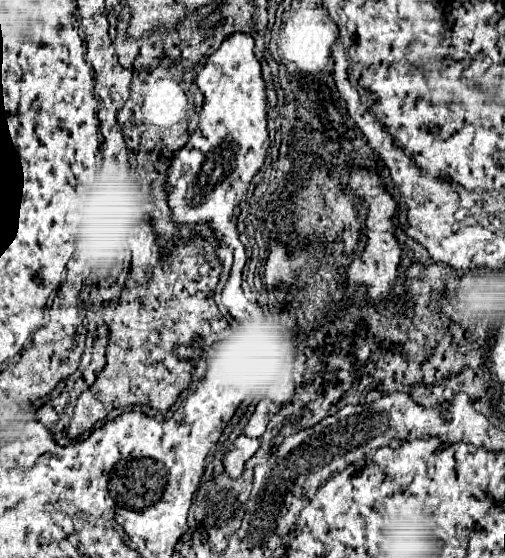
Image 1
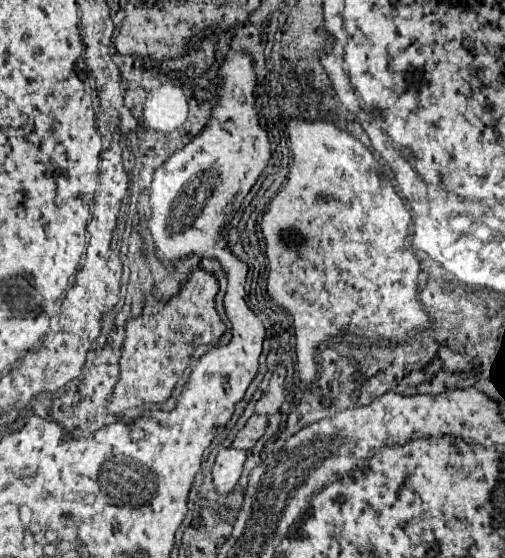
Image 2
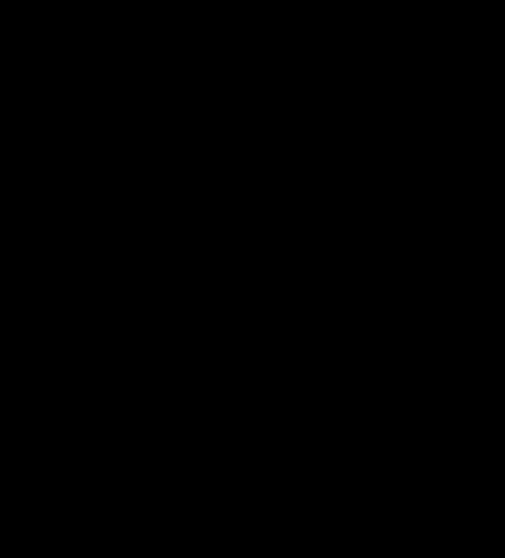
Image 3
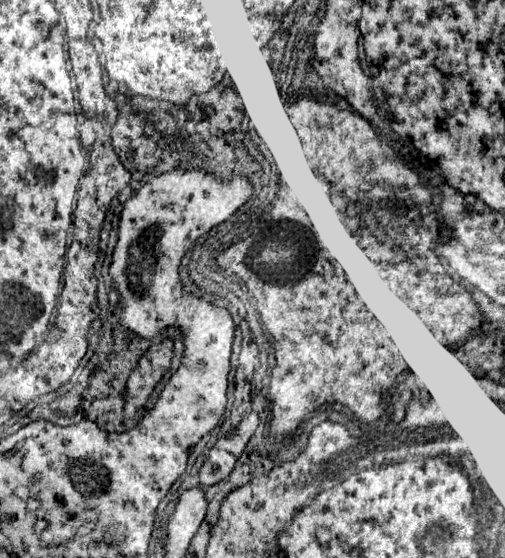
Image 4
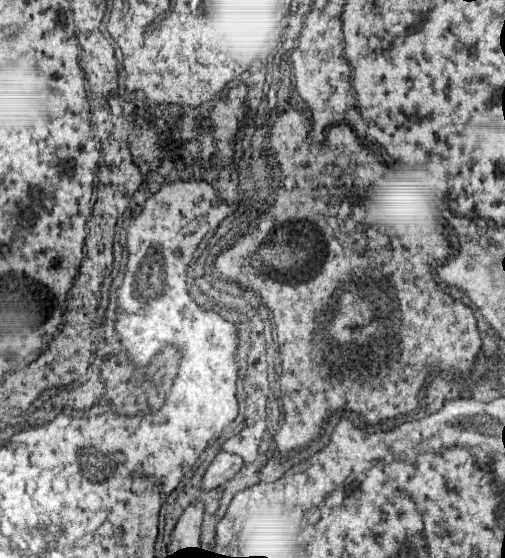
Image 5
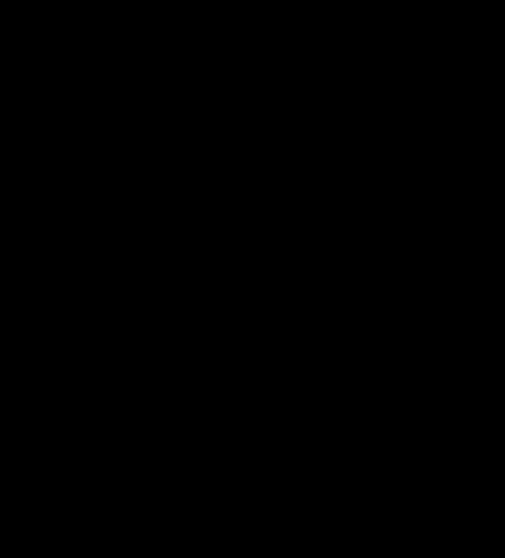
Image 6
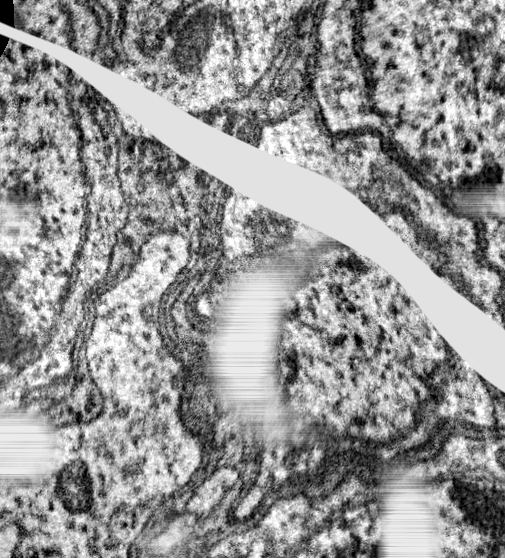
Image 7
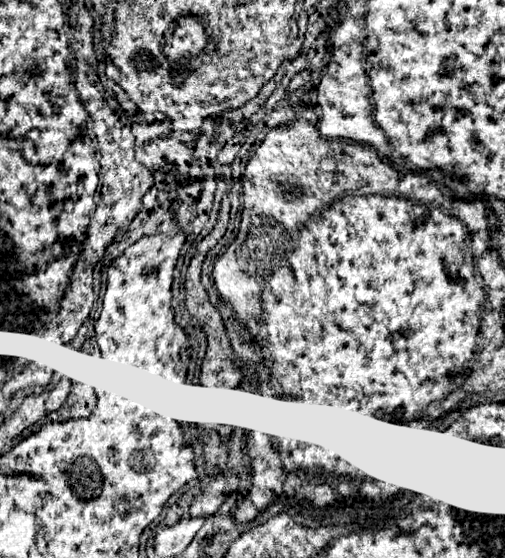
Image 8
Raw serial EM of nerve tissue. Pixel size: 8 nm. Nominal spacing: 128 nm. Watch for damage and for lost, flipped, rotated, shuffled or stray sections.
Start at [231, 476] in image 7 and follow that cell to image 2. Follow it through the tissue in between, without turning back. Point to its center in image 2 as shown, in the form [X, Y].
[271, 401]

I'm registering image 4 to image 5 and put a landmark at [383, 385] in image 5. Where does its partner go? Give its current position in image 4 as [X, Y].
[368, 393]

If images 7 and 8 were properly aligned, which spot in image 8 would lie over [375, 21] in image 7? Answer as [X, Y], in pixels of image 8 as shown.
[367, 28]

